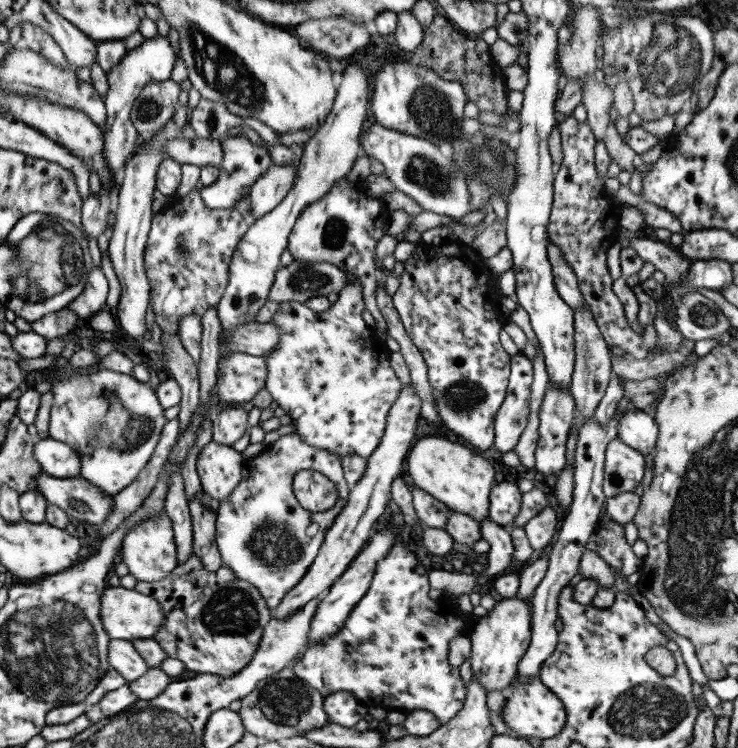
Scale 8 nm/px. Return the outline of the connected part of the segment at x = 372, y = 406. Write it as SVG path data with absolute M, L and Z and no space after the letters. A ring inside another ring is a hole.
M348 273L337 299L323 312L309 310L304 303L280 302L278 311L270 318L278 328L278 341L275 348L264 356L267 371L264 389L289 415L290 423L295 426L293 432L300 436L301 442L317 450L327 450L339 460L345 456L367 459L375 451L384 431L388 410L396 401L401 387L390 367L391 352L385 347L385 340L361 319L364 308L361 289L359 279Z

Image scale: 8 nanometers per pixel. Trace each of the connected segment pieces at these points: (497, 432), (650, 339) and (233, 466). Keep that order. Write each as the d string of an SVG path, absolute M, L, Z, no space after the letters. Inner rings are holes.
M518 352L510 357L510 373L503 402L494 418L492 447L503 454L513 450L529 416L531 360Z
M565 116L558 120L557 125L560 132L562 161L555 168L552 184L552 207L546 230L548 244L555 246L571 267L582 299L607 346L617 347L633 358L643 358L659 343L656 330L652 324L646 325L643 333L637 335L629 327L623 315L623 307L611 291L612 280L605 265L607 250L617 242L616 234L622 223L621 206L614 203L611 195L603 190L604 178L596 173L594 167L596 140L587 123L577 121L572 116Z
M209 442L201 448L195 461L195 472L202 492L212 498L213 505L231 495L240 480L243 460L229 445Z

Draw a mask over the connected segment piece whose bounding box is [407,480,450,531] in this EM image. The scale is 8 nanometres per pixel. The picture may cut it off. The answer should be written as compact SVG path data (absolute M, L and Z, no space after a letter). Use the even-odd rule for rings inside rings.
M409 480L407 484L410 486L412 508L419 523L423 527L439 528L445 531L445 524L447 524L450 512L447 506L436 501L435 498L426 494L423 490L413 487Z

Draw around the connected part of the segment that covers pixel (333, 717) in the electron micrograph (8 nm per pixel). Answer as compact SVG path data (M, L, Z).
M337 691L323 697L323 710L329 723L351 728L363 719L366 708L355 696L345 691Z

